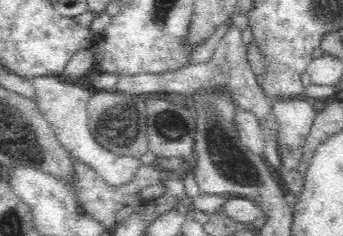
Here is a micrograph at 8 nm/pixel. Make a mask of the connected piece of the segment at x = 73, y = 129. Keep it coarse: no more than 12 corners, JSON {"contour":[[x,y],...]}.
{"contour":[[57,76],[31,78],[33,104],[73,160],[111,186],[143,164],[97,142],[93,96]]}

